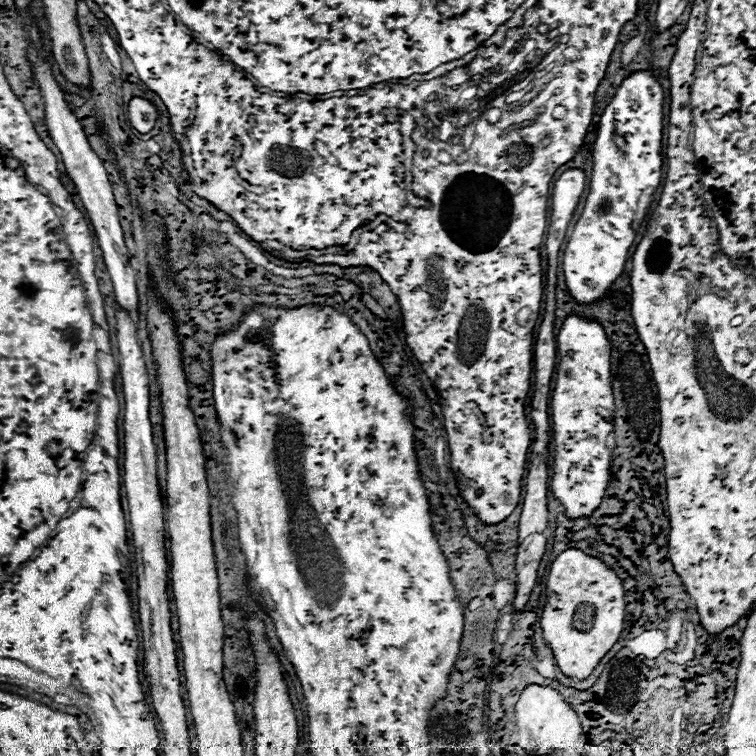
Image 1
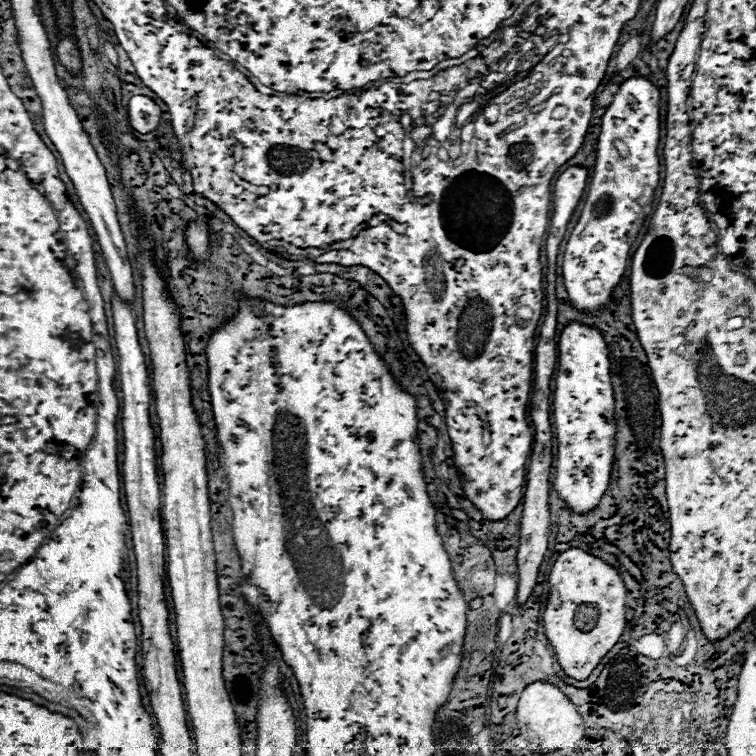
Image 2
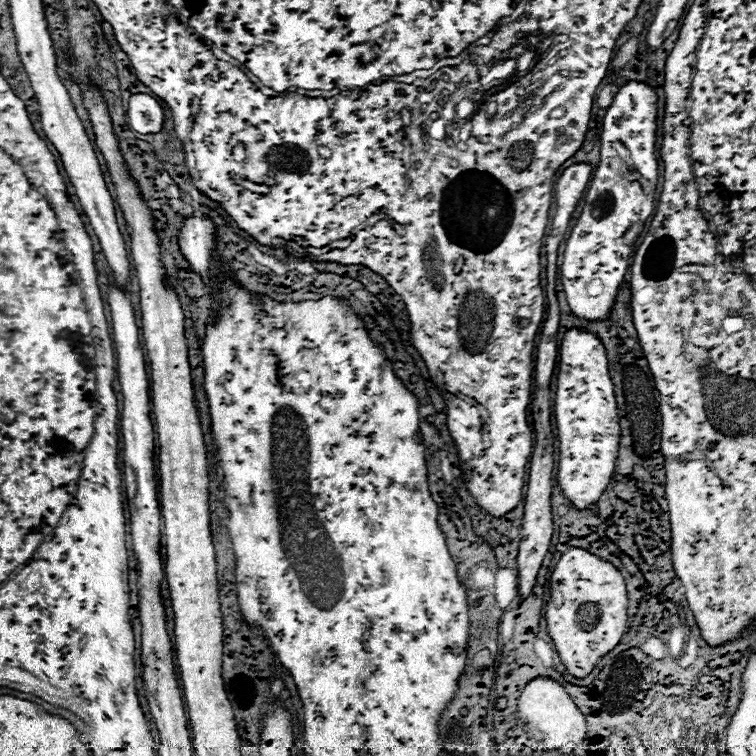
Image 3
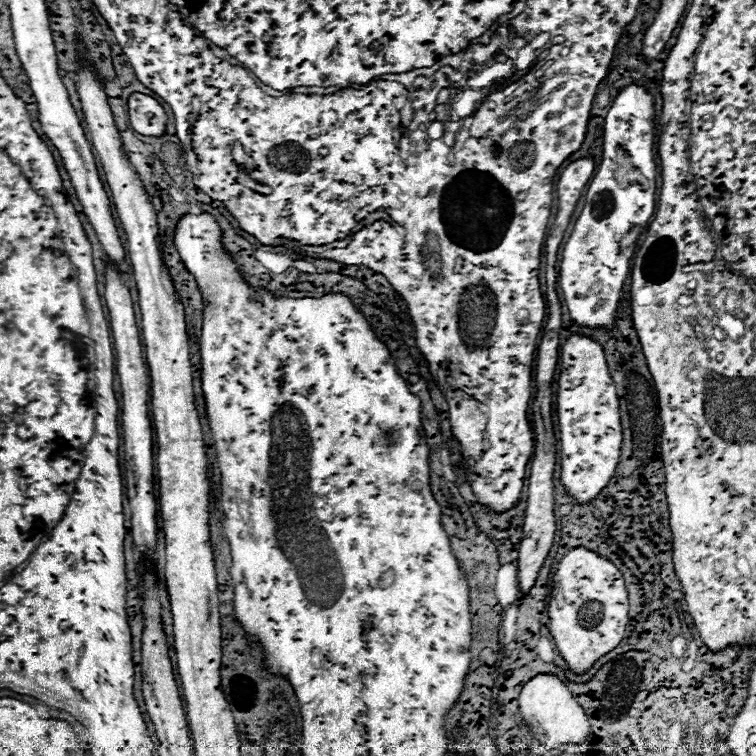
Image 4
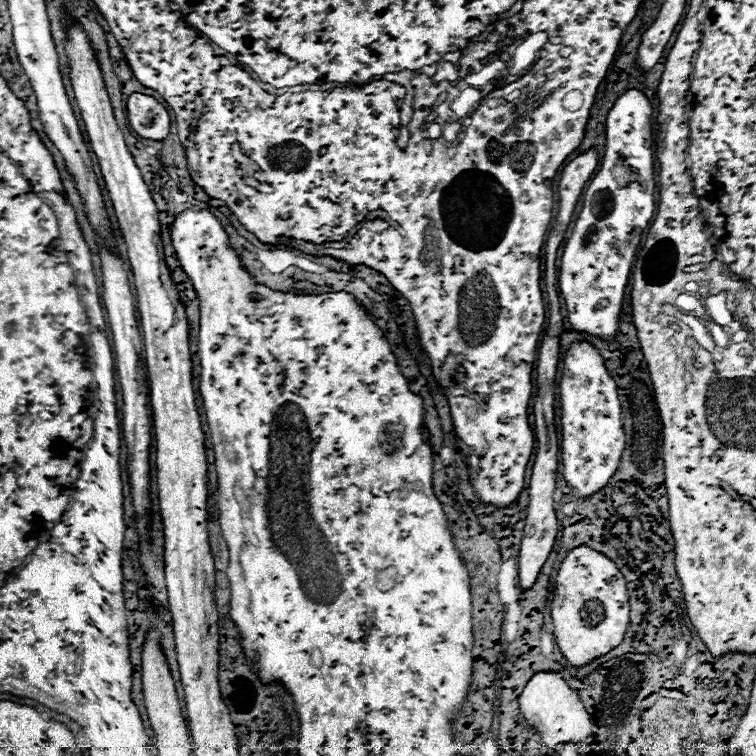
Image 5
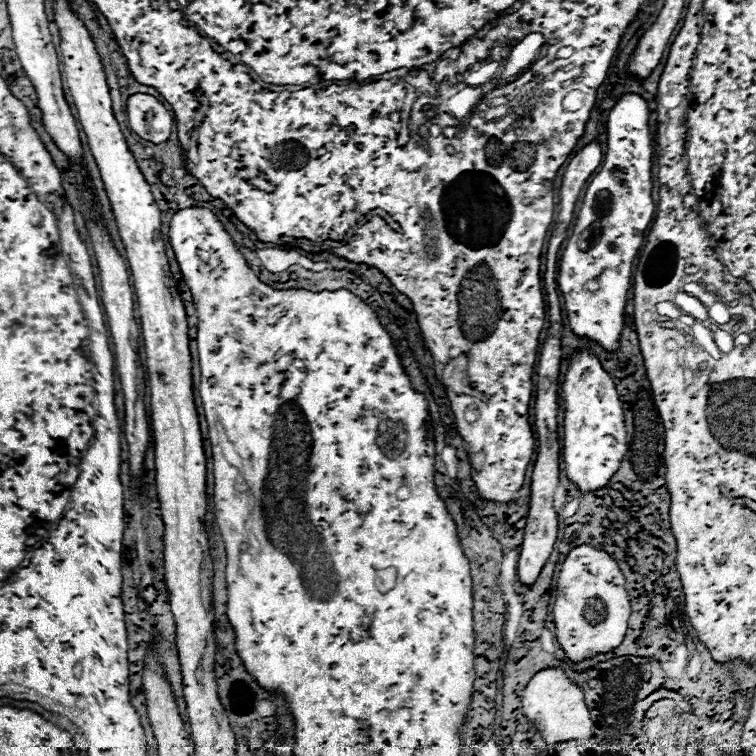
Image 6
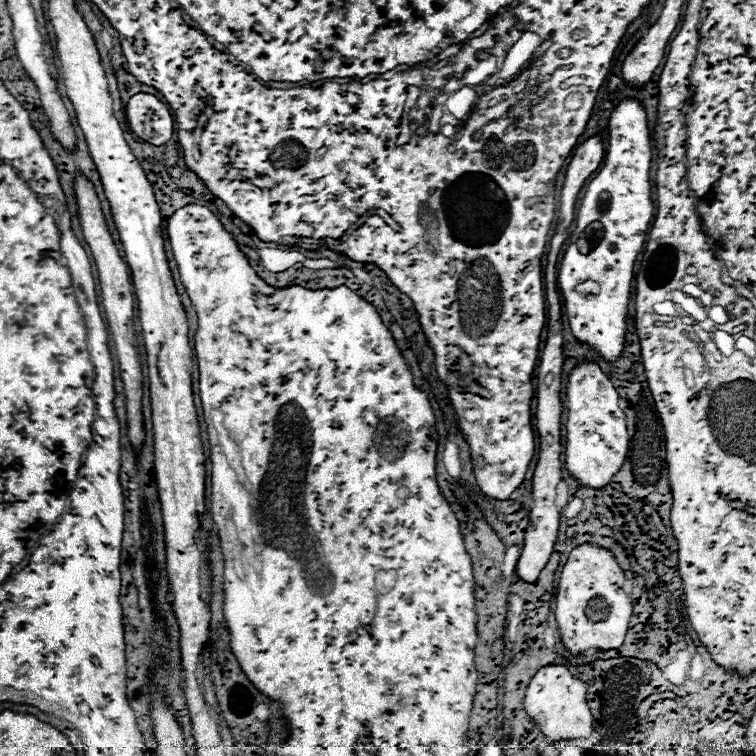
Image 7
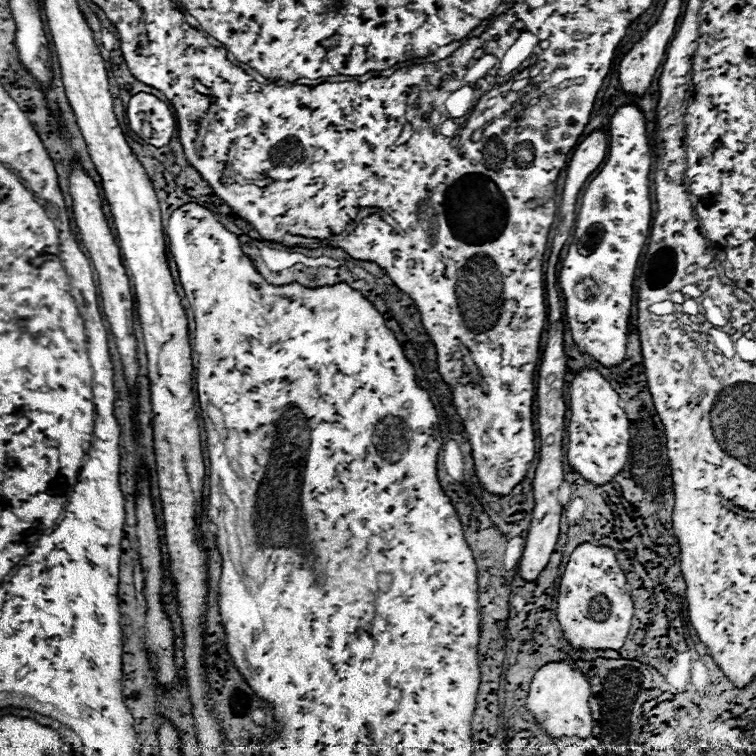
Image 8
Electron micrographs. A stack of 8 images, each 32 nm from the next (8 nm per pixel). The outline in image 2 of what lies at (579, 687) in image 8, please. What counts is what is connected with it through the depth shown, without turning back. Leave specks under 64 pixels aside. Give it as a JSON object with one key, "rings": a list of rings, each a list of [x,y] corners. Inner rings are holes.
{"rings":[[[544,682],[528,684],[516,706],[516,722],[532,750],[538,754],[554,752],[562,746],[574,746],[584,738],[584,722],[580,714],[576,712],[574,704],[554,684]]]}

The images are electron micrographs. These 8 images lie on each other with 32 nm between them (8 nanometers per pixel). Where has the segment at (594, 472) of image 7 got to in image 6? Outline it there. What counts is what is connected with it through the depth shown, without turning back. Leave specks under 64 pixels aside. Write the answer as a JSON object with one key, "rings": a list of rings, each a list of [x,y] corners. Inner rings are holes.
{"rings":[[[586,348],[576,350],[568,358],[568,368],[564,374],[562,390],[562,408],[564,408],[564,442],[562,442],[562,462],[566,478],[584,494],[604,488],[610,478],[620,468],[622,456],[626,454],[626,428],[624,414],[618,400],[618,392],[610,374],[602,368],[600,358]]]}

